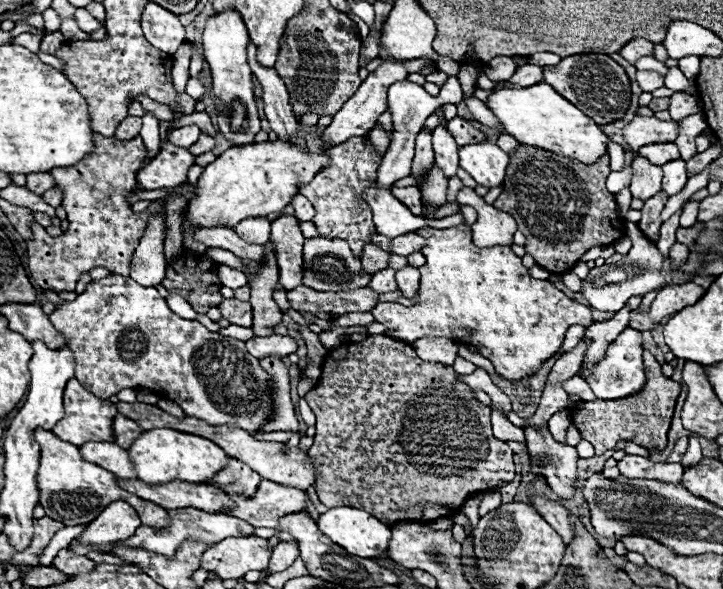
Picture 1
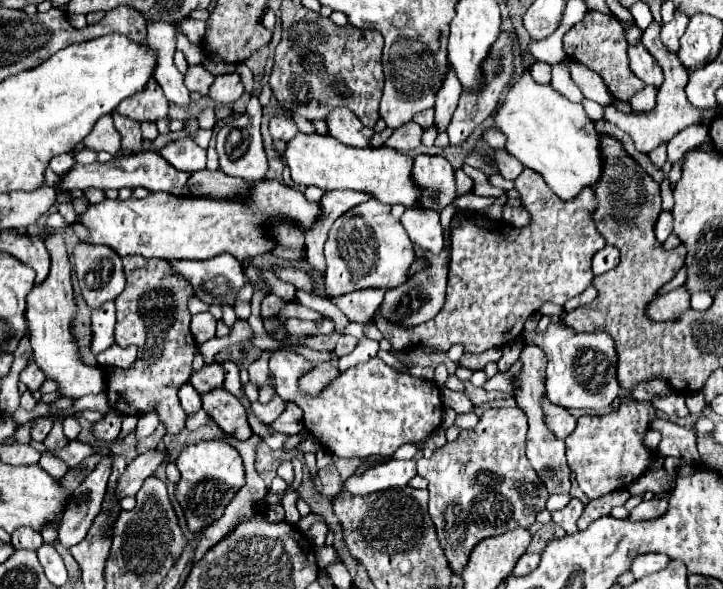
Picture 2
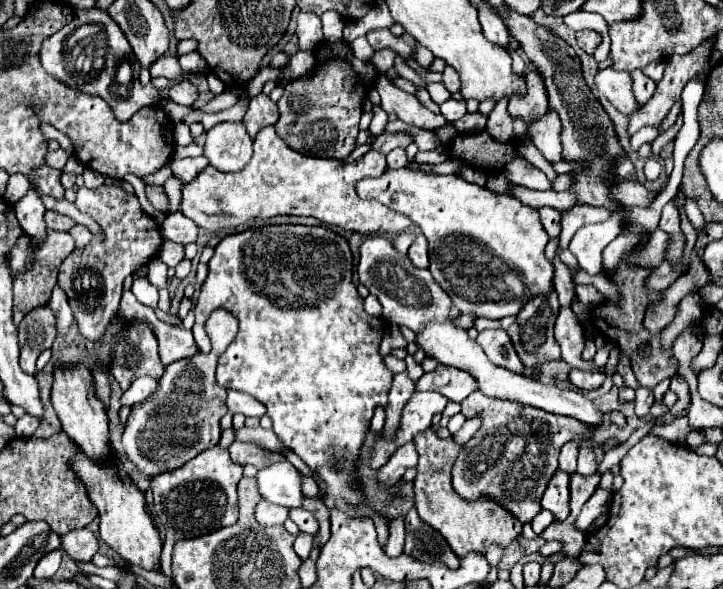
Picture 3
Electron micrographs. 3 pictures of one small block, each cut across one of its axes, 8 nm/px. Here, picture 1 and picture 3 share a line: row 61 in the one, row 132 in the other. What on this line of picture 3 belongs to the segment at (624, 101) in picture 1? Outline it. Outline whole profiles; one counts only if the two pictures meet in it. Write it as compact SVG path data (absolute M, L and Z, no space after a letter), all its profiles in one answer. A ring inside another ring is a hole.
M492 8L492 10L502 18L502 22L508 26L510 36L522 46L526 56L532 60L532 64L544 78L544 84L548 90L548 104L562 118L562 148L564 148L562 154L564 154L564 158L566 160L588 158L592 164L590 170L578 172L578 180L574 186L574 190L578 194L578 202L592 204L592 206L606 206L610 210L616 210L618 202L614 202L608 196L610 184L602 184L602 176L610 174L610 166L612 166L614 158L624 154L624 150L616 140L614 126L612 126L610 118L606 116L602 104L596 100L596 96L590 92L586 80L582 78L580 58L576 56L574 48L566 40L562 40L560 36L550 32L546 26L536 24L530 16L514 14L510 8L506 12L502 12L498 8Z

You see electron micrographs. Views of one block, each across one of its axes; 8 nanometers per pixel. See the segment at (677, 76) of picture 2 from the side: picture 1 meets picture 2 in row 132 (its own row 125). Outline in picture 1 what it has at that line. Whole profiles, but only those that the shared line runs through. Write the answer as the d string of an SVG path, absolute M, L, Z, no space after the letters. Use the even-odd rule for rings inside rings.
M636 116L628 126L622 128L626 142L638 150L642 144L658 144L658 140L676 140L678 136L678 122L662 122L654 116L642 118Z

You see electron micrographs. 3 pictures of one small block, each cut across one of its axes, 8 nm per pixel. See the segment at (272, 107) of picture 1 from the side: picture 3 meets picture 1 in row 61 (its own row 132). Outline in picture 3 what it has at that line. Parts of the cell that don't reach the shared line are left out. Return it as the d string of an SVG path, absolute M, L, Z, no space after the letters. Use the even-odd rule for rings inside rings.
M258 94L250 100L250 108L244 116L244 126L248 130L248 134L254 138L256 132L264 126L276 124L278 122L278 108L276 104L266 96L266 94Z

